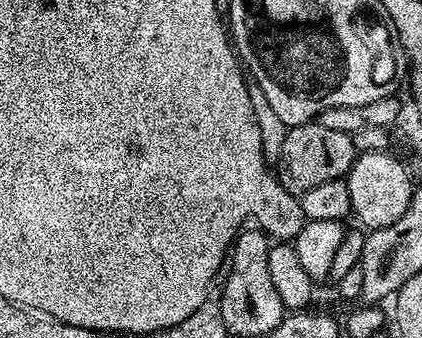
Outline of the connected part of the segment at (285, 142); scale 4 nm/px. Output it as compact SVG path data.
M319 120L293 125L282 139L282 151L274 162L274 173L286 191L297 195L319 187L330 179L347 178L358 156L358 148L352 141L355 141L353 134L322 127Z

